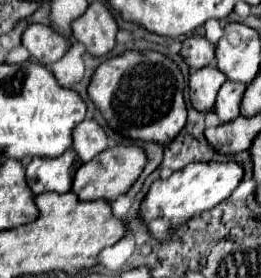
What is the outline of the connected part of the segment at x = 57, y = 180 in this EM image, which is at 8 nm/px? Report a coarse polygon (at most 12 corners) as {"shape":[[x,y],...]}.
{"shape":[[69,147],[55,159],[35,157],[27,183],[35,195],[67,193],[83,161]]}

